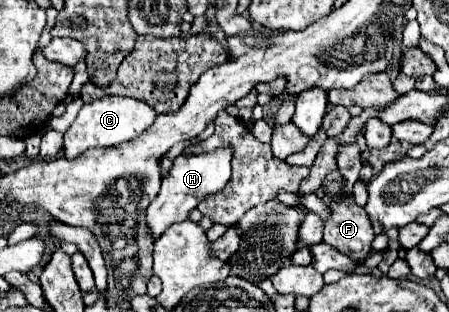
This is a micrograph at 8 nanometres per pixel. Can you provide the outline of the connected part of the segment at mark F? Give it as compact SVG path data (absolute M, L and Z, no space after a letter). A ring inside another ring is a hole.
M327 177L325 183L323 183L323 187L331 187L331 189L327 189L331 193L325 193L323 195L323 203L331 211L329 217L323 221L323 241L329 243L329 245L333 245L343 255L355 259L355 263L361 263L369 255L371 241L373 241L373 235L375 235L369 217L367 217L365 209L355 203L355 197L353 195L345 195L343 193L343 187L337 181L331 181Z

